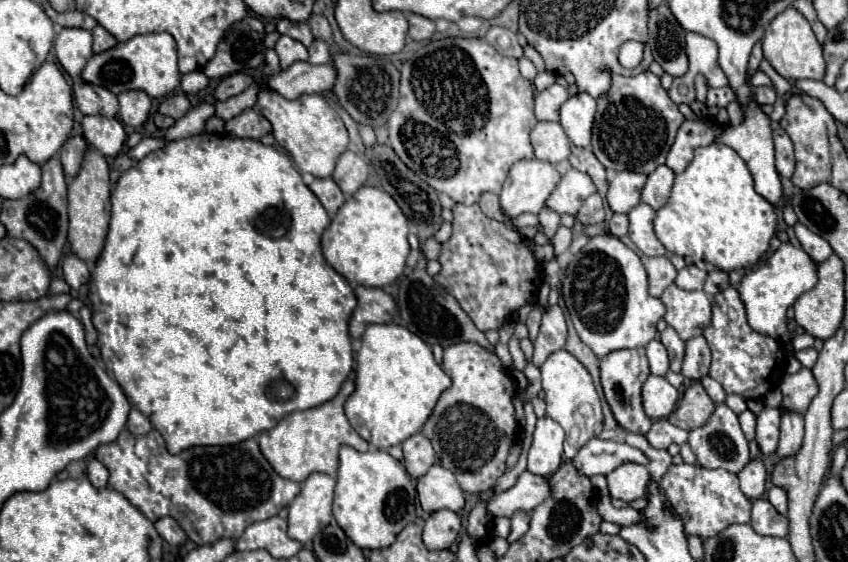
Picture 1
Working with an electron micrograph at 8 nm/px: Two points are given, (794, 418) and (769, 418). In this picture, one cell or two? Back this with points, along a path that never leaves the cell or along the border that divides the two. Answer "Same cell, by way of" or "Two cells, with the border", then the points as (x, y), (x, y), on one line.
Two cells, with the border (775, 453), (779, 442), (780, 418), (782, 417), (782, 411)

